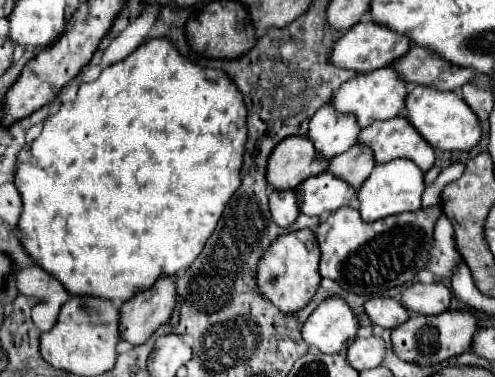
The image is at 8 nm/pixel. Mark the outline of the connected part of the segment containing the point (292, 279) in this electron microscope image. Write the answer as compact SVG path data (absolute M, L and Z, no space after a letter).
M310 228L284 234L278 240L274 240L272 246L262 256L256 284L260 292L268 300L272 300L274 306L280 308L282 312L298 312L314 298L316 288L320 286L322 278L318 272L318 260L320 260L318 240Z

